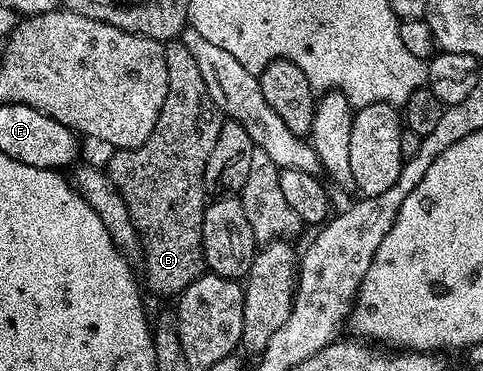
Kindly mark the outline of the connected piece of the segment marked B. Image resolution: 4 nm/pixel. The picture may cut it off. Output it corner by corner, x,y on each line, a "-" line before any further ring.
183,40
167,42
164,54
168,95
158,123
142,147
115,150
106,172
128,208
139,248
144,248
144,277
149,287
160,297
176,299
206,269
202,247
206,159
218,143
225,118
210,99
210,91
202,83
202,71
198,71
198,63
186,51

